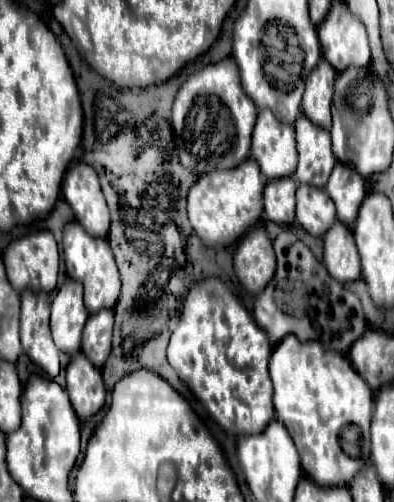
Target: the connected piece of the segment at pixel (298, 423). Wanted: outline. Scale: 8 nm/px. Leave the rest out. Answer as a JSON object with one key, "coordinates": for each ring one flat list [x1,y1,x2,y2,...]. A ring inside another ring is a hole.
{"coordinates":[[287,335,275,349,269,361,269,373,275,387,273,395,273,407,277,413,277,419,283,421,285,429,291,433,291,439,295,441,295,447,301,455,301,467,311,481,317,485,349,485,351,477,365,465,363,459,355,459,347,455,339,445,339,435,343,425,357,425,361,427,361,435,367,437,371,413,373,413,373,391,371,387,355,373,351,361,335,351,325,351,319,341,307,341,301,343,295,335]]}

